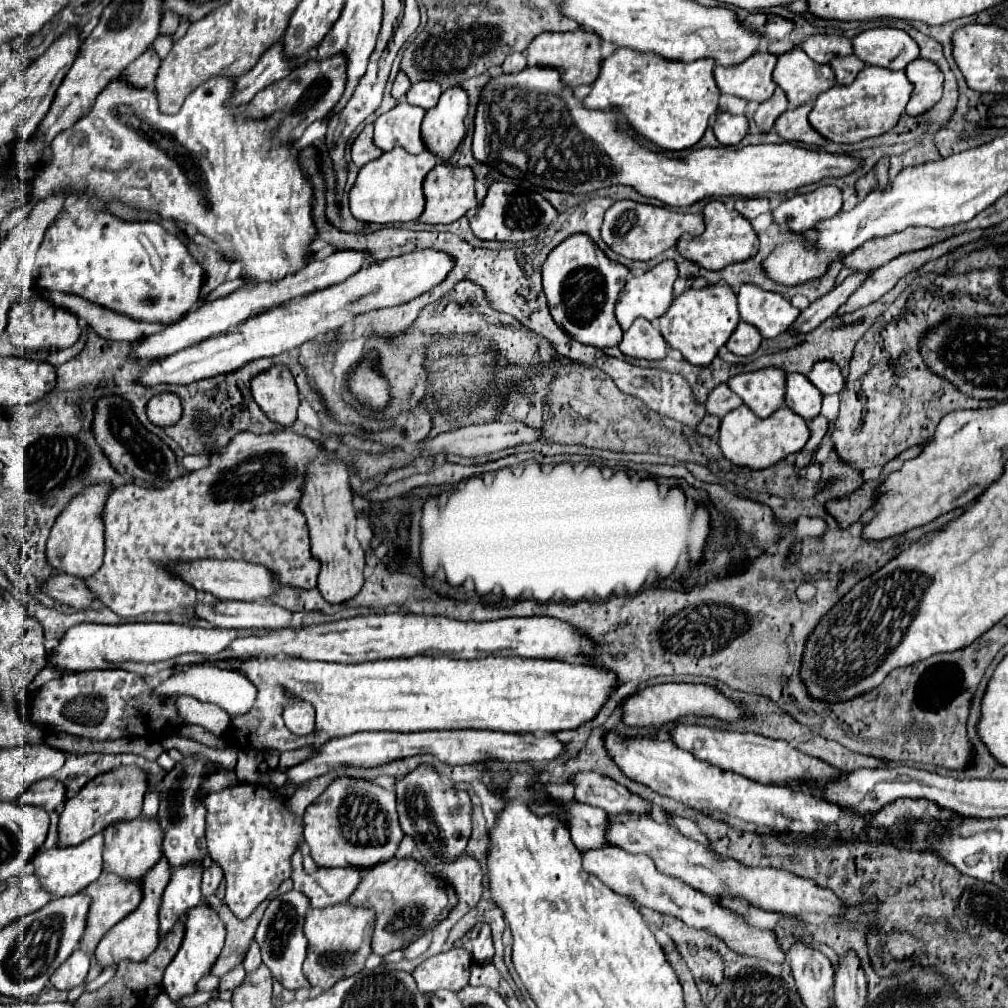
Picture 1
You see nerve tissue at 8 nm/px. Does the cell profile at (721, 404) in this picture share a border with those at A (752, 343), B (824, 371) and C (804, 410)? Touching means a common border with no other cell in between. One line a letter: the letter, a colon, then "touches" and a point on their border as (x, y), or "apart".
A: apart
B: apart
C: apart

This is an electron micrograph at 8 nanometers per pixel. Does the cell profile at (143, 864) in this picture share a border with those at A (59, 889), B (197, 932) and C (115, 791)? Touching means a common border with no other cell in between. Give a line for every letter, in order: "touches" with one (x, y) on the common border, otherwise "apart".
A: touches (102, 851)
B: apart
C: touches (121, 819)

